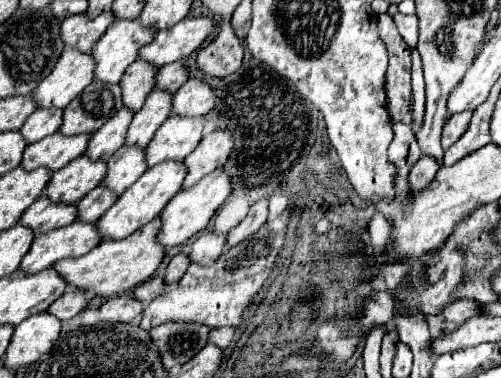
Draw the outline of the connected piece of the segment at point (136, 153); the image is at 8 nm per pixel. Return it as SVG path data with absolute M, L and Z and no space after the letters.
M122 146L118 152L108 160L108 172L100 186L112 190L120 196L128 186L132 186L142 174L146 172L144 150L136 146Z

